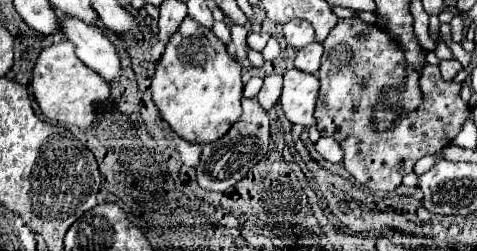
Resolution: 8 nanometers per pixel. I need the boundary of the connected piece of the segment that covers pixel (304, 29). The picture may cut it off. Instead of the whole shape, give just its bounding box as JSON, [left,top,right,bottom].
[283,19,315,49]

